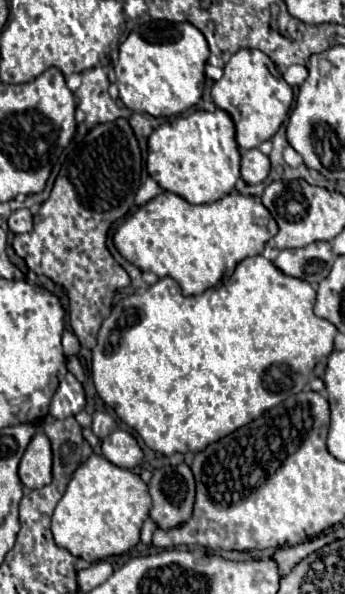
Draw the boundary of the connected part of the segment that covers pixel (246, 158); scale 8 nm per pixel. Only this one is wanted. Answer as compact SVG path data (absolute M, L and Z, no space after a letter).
M258 148L242 152L242 180L246 184L260 184L270 172L270 160Z

